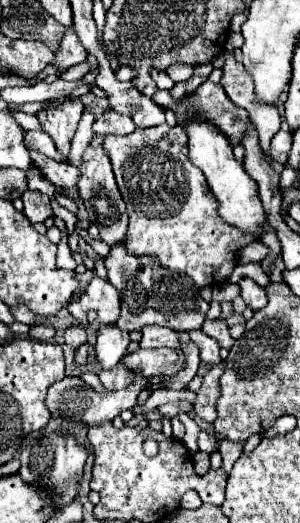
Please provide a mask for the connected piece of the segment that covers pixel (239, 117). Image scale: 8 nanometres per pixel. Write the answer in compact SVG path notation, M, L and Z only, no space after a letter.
M210 81L202 83L196 91L188 93L188 95L182 95L180 99L174 99L168 89L166 89L166 91L156 91L156 93L152 95L152 101L154 101L156 105L164 107L164 109L174 111L174 113L176 113L176 121L178 121L178 125L182 125L182 127L186 127L190 121L208 121L208 123L212 123L216 129L220 129L220 131L230 139L230 145L232 145L232 147L236 147L236 145L240 143L240 129L244 129L244 121L248 121L248 111L242 109L242 107L236 107L236 105L228 99L228 95L226 95L226 91L222 89L222 85L210 83Z

